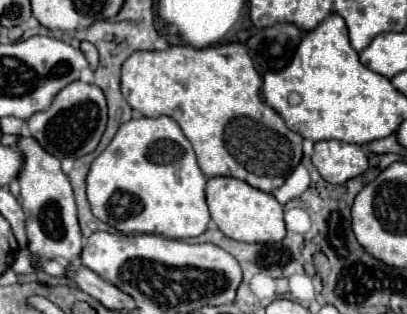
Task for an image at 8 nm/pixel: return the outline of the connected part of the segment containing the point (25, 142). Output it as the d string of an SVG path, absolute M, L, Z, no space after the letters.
M19 136L17 152L23 158L23 166L17 174L17 182L21 186L21 204L27 216L27 238L29 250L39 258L49 260L61 256L65 260L73 260L79 256L83 248L83 236L77 224L77 210L73 200L73 188L69 178L61 170L61 162L47 154L39 142L31 136Z

